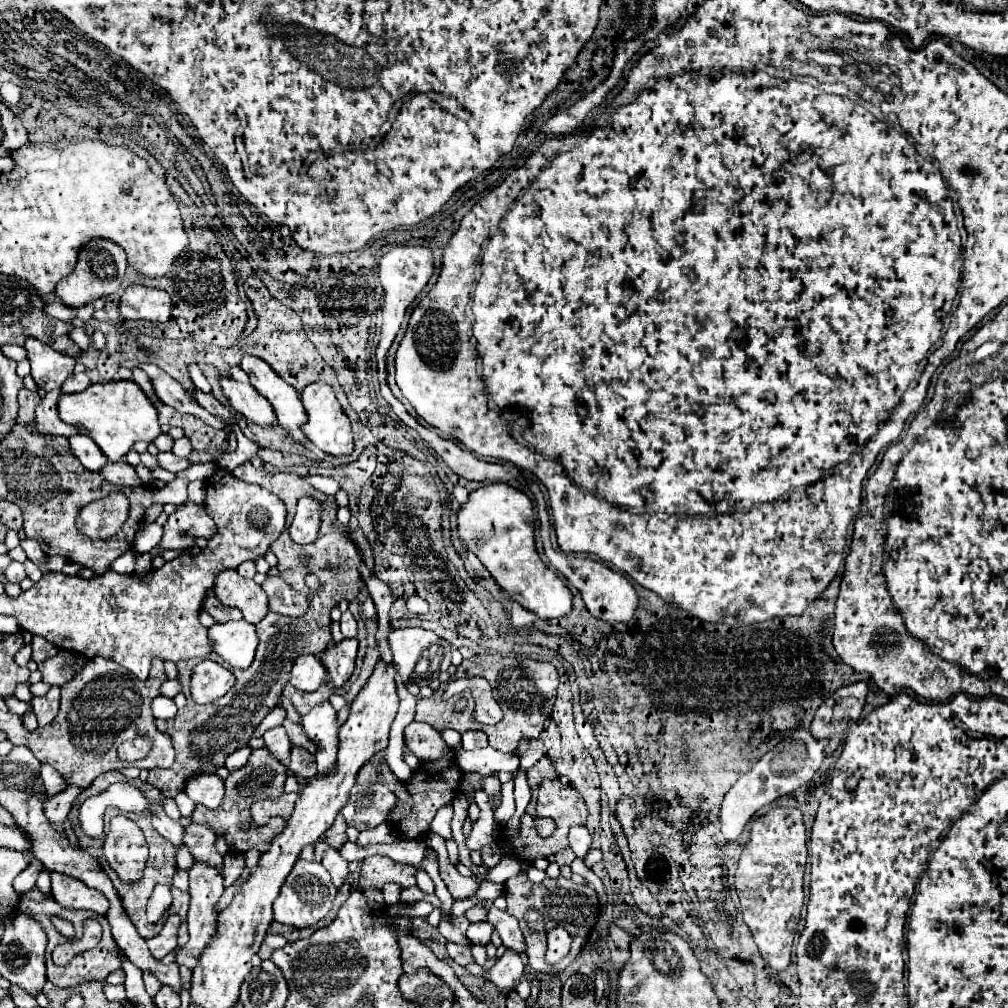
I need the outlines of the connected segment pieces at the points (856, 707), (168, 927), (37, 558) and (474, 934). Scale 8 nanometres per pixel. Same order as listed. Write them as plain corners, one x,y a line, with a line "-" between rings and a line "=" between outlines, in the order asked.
866,681
844,685
834,691
832,701
824,701
814,715
810,725
812,735
816,739
836,739
836,735
844,735
848,725
860,719
866,691
=
168,915
162,931
156,937
148,939
148,949
156,959
162,959
164,955
168,955
176,947
178,927
180,927
180,917
178,915
=
22,539
20,547
26,551
30,561
34,561
34,563
46,563
46,553
40,549
38,541
34,541
34,539
=
482,921
482,923
470,923
470,925
468,925
468,931
466,931
466,937
470,939
470,943
486,945
486,943
490,943
492,929
494,929
494,927
492,927
488,921

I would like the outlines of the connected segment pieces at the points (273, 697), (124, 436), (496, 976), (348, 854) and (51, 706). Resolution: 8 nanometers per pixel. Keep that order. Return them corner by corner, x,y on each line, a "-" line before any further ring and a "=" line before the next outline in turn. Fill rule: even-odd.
250,461
238,465
232,469
232,475
246,483
256,483
262,489
268,489
270,493
276,493
286,509
288,509
288,519
282,535
270,545
270,551
278,557
278,573
280,577
296,591
308,591
304,585
304,577
308,573
314,573
320,579
320,589
318,591
308,591
308,613
304,617
282,617
276,613
268,613
258,625
256,633
260,637
256,657
248,669
232,669
236,675
234,687
220,699
208,703
208,705
198,705
190,697
190,675
198,659
192,661
178,661
178,681
182,683
182,693
186,695
188,703
184,709
178,711
178,715
172,721
162,721
158,719
156,725
162,733
172,735
174,741
174,751
176,751
176,761
170,769
152,769
148,773
148,783
158,787
164,797
174,799
178,793
184,791
184,785
188,777
194,777
196,773
216,773
218,767
224,767
224,761
228,755
232,755
236,749
242,749
248,745
250,737
262,723
262,719
276,707
280,701
280,695
284,687
288,685
288,673
292,669
292,661
296,661
298,655
304,653
314,653
320,655
328,643
332,641
330,635
330,611
332,607
338,605
338,601
356,601
360,593
360,565
362,559
358,555
358,545
350,539
346,527
336,519
338,505
332,495
324,495
322,491
314,489
304,477
296,473
268,473
268,471
256,471
-
304,495
318,495
324,503
322,511
322,527
320,535
314,543
310,545
298,545
290,539
288,535
288,525
294,519
296,513
296,503
-
300,553
312,555
312,563
302,565
298,561
-
330,559
336,559
336,565
332,565
=
100,381
100,383
90,385
82,393
70,393
70,395
64,393
58,401
58,413
62,421
76,425
84,435
92,437
94,443
102,449
102,453
110,461
122,461
134,443
140,440
150,443
160,433
158,411
152,401
146,397
146,393
134,381
=
506,949
506,953
500,957
500,961
490,969
488,979
498,987
498,991
502,995
506,995
516,989
522,975
524,975
524,965
522,965
520,957
514,955
514,951
=
346,841
342,845
342,849
338,849
338,853
346,859
346,861
356,861
356,859
366,859
370,855
376,855
378,853
378,845
372,845
372,847
358,847
350,841
=
50,687
50,691
46,695
32,699
32,711
34,711
40,727
48,725
56,717
58,705
60,705
60,687

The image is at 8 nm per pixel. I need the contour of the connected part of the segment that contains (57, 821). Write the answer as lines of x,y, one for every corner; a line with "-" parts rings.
66,787
66,797
52,797
48,795
46,801
44,801
44,815
48,817
50,825
54,825
54,829
58,833
64,833
64,821
66,821
66,815
72,807
72,801
78,797
82,789
78,787

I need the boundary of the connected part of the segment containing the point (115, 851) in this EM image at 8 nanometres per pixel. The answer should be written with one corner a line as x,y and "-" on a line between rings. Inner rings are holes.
124,815
110,821
110,831
104,837
104,857
122,881
136,881
142,877
149,851
144,833

